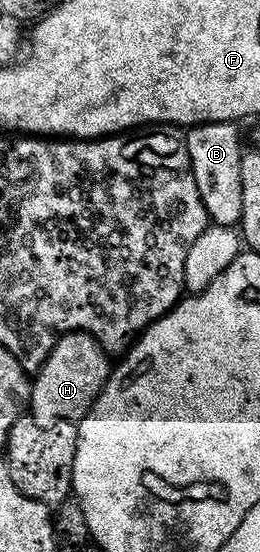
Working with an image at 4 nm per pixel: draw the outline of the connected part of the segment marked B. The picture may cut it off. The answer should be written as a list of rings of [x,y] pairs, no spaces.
[[[208,121],[205,125],[192,126],[184,134],[195,187],[199,187],[203,207],[209,212],[210,222],[214,225],[236,226],[243,211],[243,183],[239,179],[243,146],[237,128],[231,121]]]

